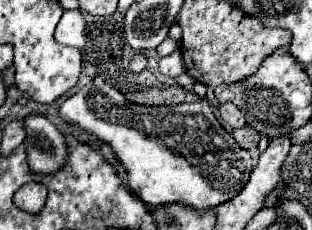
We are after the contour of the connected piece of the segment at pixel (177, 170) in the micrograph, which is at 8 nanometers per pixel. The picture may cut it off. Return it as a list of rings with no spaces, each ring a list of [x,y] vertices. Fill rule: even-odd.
[[[94,78],[92,86],[82,86],[78,94],[66,98],[58,114],[64,122],[78,126],[82,132],[108,144],[126,170],[126,186],[152,208],[166,202],[192,204],[198,210],[216,208],[218,204],[234,198],[234,194],[238,194],[238,190],[242,190],[242,186],[248,182],[252,172],[252,156],[248,150],[240,148],[216,120],[208,100],[198,100],[192,104],[184,102],[176,106],[142,106],[128,102],[122,92],[106,84],[102,78]]]

